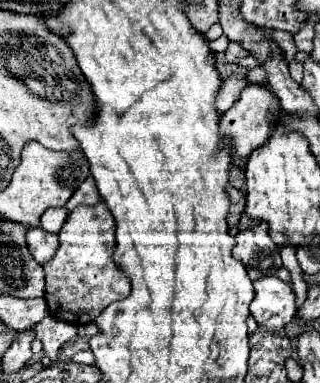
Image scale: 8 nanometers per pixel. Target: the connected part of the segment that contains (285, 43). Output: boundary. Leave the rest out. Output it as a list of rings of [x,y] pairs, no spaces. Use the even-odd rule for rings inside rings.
[[[268,29],[270,38],[276,42],[276,44],[285,52],[285,58],[287,63],[290,63],[295,59],[297,50],[294,44],[293,35],[288,32],[276,29]]]

